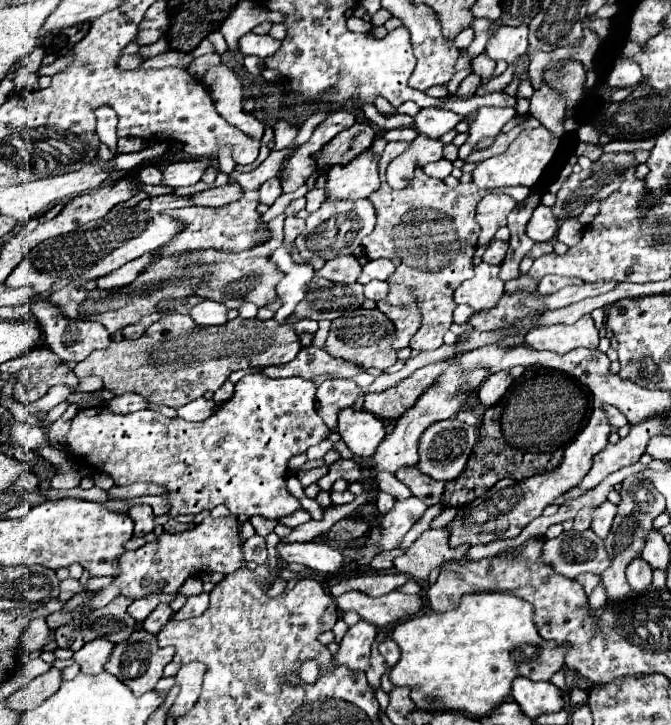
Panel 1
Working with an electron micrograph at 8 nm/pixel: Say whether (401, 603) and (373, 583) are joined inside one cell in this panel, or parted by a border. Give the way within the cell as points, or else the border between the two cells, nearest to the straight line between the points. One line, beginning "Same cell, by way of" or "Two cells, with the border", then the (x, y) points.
Two cells, with the border (336, 599), (343, 596), (346, 592), (350, 592), (350, 590), (359, 590), (368, 596), (380, 597), (400, 589)

